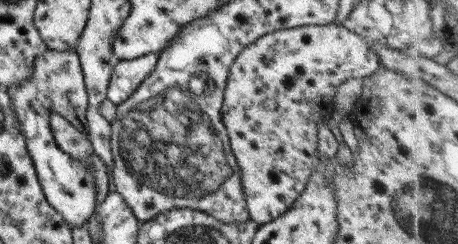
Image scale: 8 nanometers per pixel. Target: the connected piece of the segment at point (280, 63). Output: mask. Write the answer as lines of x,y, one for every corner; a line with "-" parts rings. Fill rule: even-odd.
332,22
330,25
299,26
299,28
283,29
267,33
265,36
257,38
255,42
251,42
249,46
246,46
233,61
231,68
229,68
229,78
227,78
224,90
221,120
223,120
225,129
227,129
229,144
231,145
233,155
235,155
237,165
239,165
241,185
243,185
243,192
245,193
247,210
249,211
250,218
253,219
255,223
263,224
271,222
277,219
279,215
283,215
289,208
293,207
295,199
303,193
305,187
307,187
309,177
311,177
314,172
314,164
316,163
318,154
317,128
319,128
321,124
329,123
329,118
332,117
335,111
333,96
337,94
337,88
339,88
345,80
349,80
349,78
363,79
365,76
369,76
369,74
375,74
375,72
382,67
376,55
365,35
362,35
361,32
353,32
343,27
343,25
337,25

